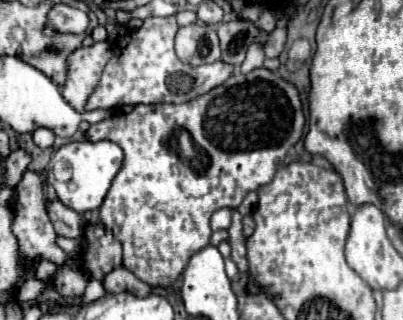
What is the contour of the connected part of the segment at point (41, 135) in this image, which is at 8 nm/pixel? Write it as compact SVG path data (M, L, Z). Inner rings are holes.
M36 128L32 132L32 136L34 136L36 146L40 146L40 148L52 148L52 144L54 144L54 134L48 128Z

